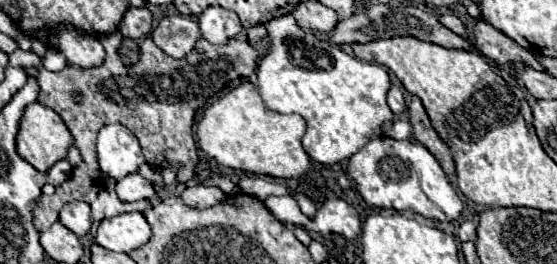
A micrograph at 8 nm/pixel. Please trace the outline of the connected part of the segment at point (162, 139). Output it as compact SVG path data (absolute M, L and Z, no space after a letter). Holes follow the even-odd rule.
M114 30L110 34L98 36L100 44L106 50L104 64L96 68L78 68L64 66L60 72L40 70L40 96L38 102L42 106L52 108L68 126L74 136L74 144L80 150L80 164L74 166L72 178L62 182L52 196L42 196L34 208L34 226L38 232L48 230L54 222L58 222L58 212L68 202L88 202L92 204L98 192L102 190L102 172L100 166L94 164L96 154L96 134L104 124L120 122L140 140L144 158L150 166L168 168L172 164L178 166L176 182L186 184L196 176L196 164L200 162L198 148L194 144L192 124L196 110L202 108L210 98L214 98L220 90L224 90L230 82L252 78L256 72L256 64L262 58L260 50L254 48L246 38L234 38L226 46L214 46L208 40L200 38L194 50L182 58L174 60L164 50L160 50L154 40L148 36L140 42L142 58L138 64L126 68L120 62L118 50L122 46L122 32ZM78 88L84 96L82 104L72 102L72 90Z

